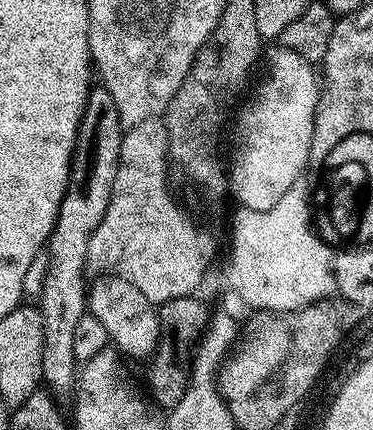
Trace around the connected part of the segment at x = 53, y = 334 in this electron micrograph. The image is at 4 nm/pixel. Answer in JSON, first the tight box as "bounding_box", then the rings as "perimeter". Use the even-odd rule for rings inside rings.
{"bounding_box":[37,86,124,398],"perimeter":[[[101,86],[92,87],[87,93],[79,133],[75,135],[75,153],[71,156],[71,173],[65,198],[61,198],[57,222],[47,240],[45,286],[37,297],[37,307],[43,315],[45,330],[43,384],[59,398],[63,398],[77,384],[73,334],[77,318],[84,316],[89,308],[89,280],[83,277],[87,268],[89,238],[93,238],[93,230],[101,226],[101,218],[105,218],[105,210],[113,194],[113,178],[117,178],[124,131],[117,114],[117,105],[113,103],[109,90]]]}

